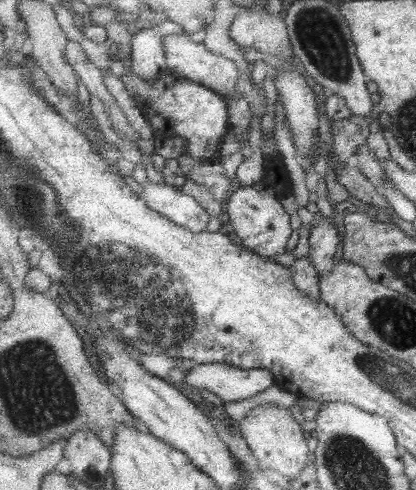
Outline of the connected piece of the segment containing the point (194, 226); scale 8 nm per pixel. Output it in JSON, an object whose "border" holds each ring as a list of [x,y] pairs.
{"border":[[[146,181],[136,186],[136,189],[142,201],[146,201],[150,209],[169,217],[174,223],[194,233],[206,231],[210,215],[194,197],[182,193],[178,187]]]}

